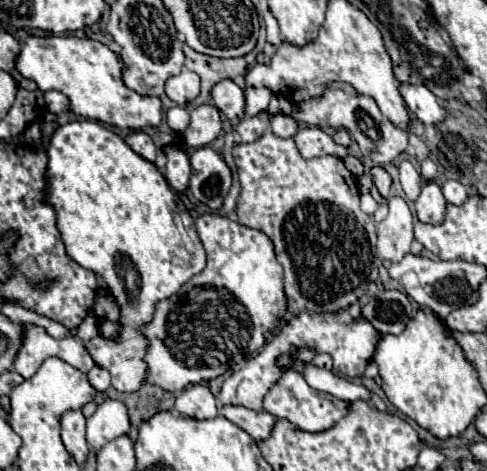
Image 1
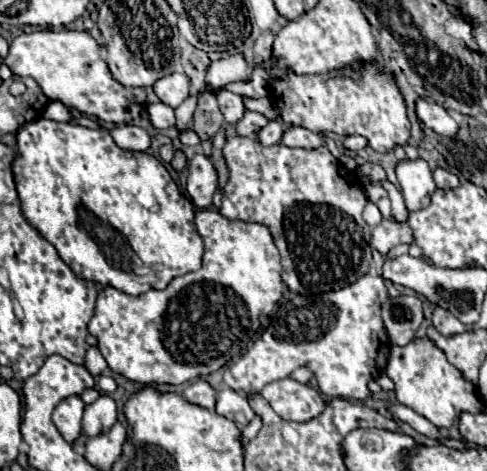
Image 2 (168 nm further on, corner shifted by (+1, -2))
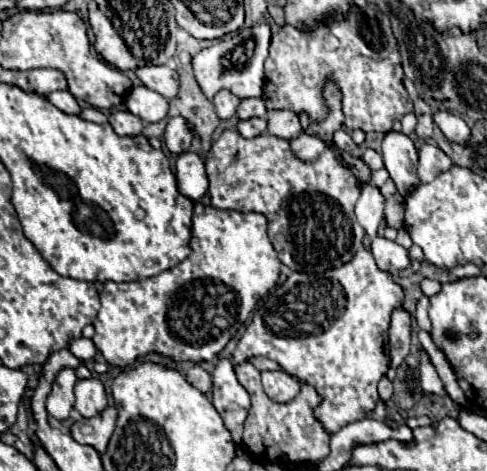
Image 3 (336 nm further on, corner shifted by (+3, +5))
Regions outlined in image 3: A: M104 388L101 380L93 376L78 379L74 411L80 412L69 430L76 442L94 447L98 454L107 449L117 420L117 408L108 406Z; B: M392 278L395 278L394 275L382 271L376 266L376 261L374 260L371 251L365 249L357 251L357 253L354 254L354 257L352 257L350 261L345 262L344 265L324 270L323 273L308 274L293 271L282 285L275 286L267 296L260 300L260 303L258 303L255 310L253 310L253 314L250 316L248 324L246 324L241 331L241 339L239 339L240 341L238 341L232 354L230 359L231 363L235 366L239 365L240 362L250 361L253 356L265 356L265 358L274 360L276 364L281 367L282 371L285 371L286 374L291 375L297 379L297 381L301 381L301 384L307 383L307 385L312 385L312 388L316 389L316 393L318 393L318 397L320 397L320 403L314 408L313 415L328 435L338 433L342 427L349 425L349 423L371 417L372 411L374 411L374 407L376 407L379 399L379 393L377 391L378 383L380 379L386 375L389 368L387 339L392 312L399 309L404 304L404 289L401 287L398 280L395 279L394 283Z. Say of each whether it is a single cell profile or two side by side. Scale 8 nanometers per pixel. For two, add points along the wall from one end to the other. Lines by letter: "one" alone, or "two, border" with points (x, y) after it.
A: two, border (107, 406), (93, 416), (78, 417)
B: one

